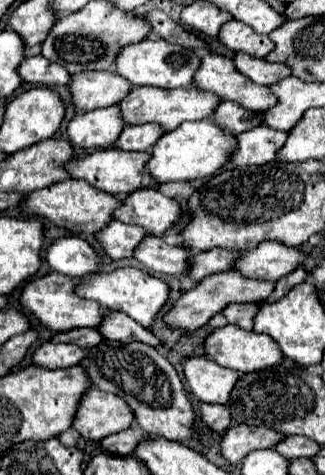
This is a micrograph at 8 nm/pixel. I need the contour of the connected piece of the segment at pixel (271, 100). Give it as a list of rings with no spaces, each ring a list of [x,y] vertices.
[[[205,55],[195,75],[195,87],[231,99],[251,111],[265,111],[277,103],[275,93],[267,85],[253,85],[245,75],[233,69],[233,59],[223,55]]]

